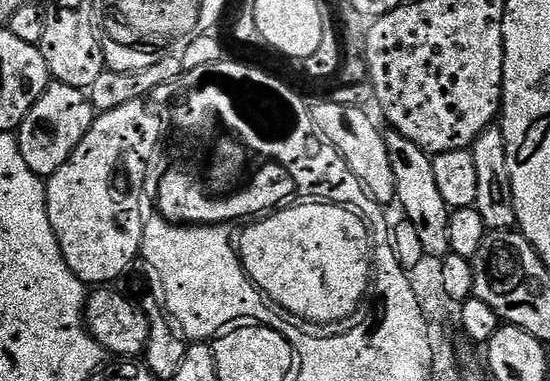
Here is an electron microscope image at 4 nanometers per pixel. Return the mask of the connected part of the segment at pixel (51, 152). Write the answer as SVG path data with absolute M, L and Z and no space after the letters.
M53 80L48 90L36 100L34 107L30 107L18 130L20 150L22 159L26 159L26 167L30 167L30 171L42 179L51 177L54 171L58 171L58 167L62 167L62 163L66 163L66 159L70 159L74 147L82 143L86 131L90 131L97 116L96 110L88 102L85 90Z

